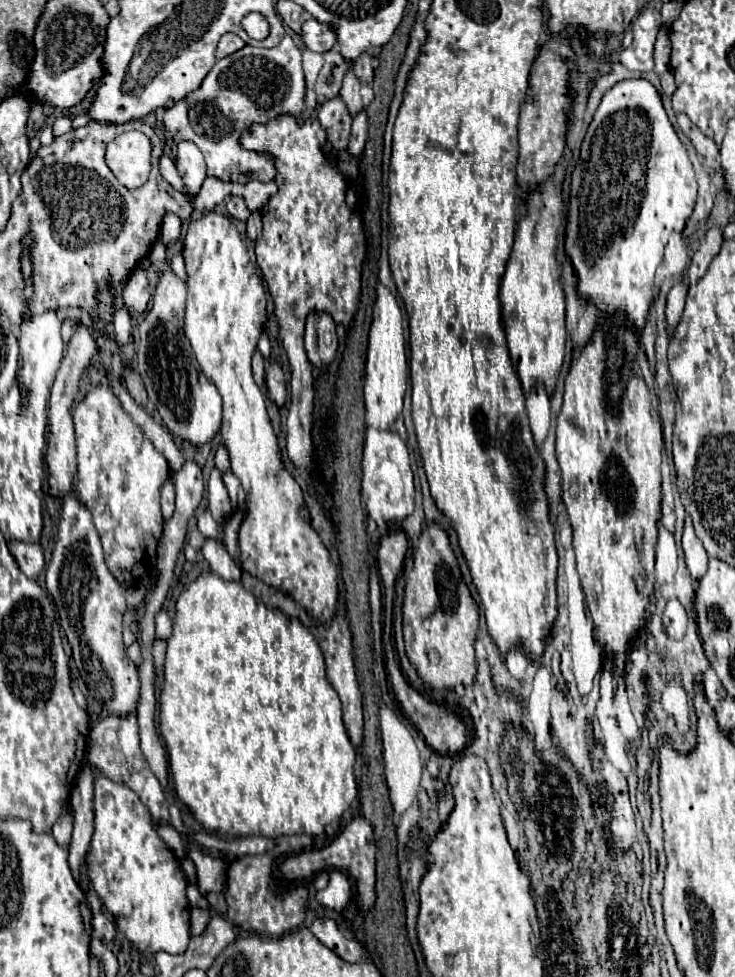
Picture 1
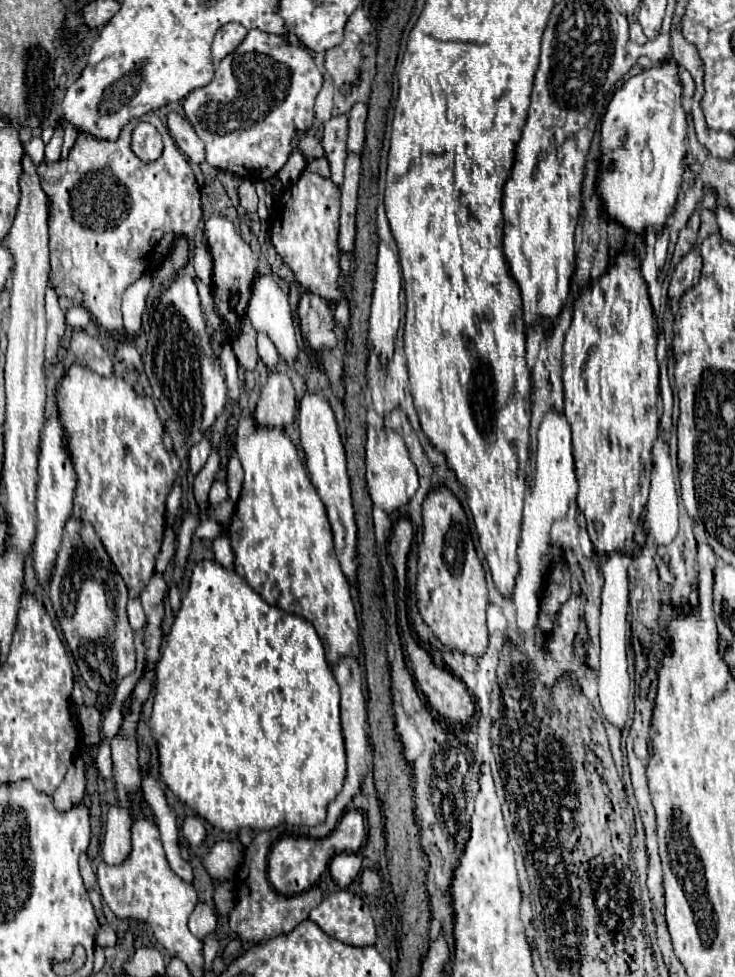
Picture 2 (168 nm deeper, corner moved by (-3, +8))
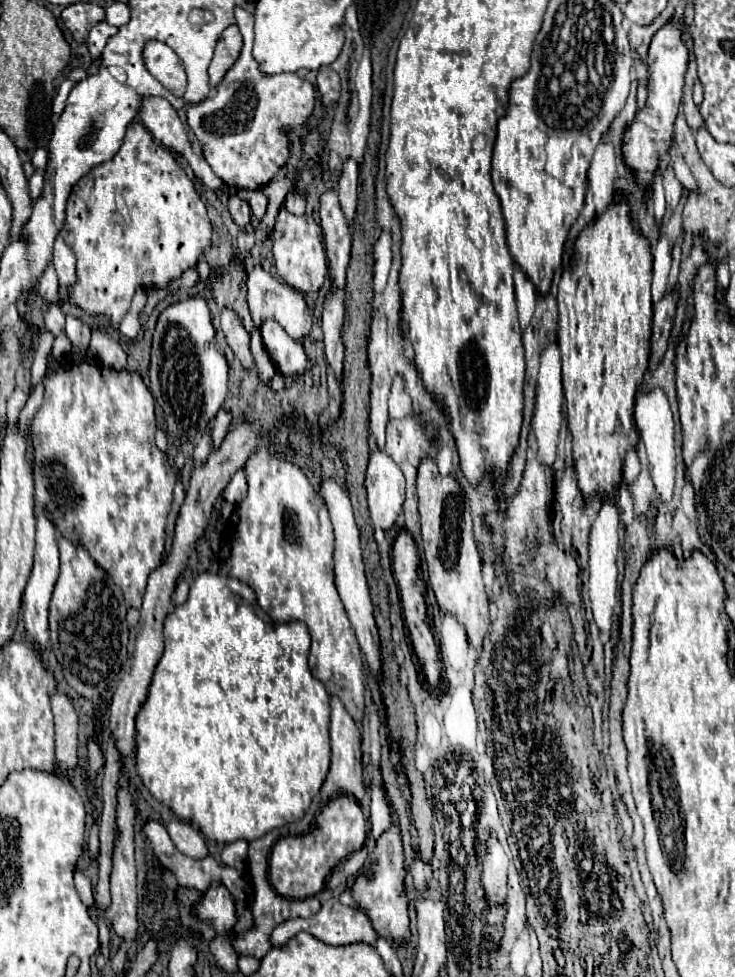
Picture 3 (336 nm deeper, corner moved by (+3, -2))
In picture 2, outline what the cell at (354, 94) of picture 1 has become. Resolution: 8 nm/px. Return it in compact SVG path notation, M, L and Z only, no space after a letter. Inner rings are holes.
M363 102L353 104L349 112L349 140L347 140L349 152L361 152L365 140L365 120L367 120L367 104Z

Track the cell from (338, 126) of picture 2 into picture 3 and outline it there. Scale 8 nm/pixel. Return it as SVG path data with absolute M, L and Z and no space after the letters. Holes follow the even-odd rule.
M335 186L331 192L325 192L321 196L321 228L329 260L331 286L343 288L351 252L351 230L347 228L345 218L341 216L341 206L337 204Z

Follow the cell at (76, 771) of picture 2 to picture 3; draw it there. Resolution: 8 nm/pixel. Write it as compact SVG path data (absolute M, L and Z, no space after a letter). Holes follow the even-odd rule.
M61 692L51 694L51 710L55 720L57 770L69 774L77 766L77 714L69 698Z

